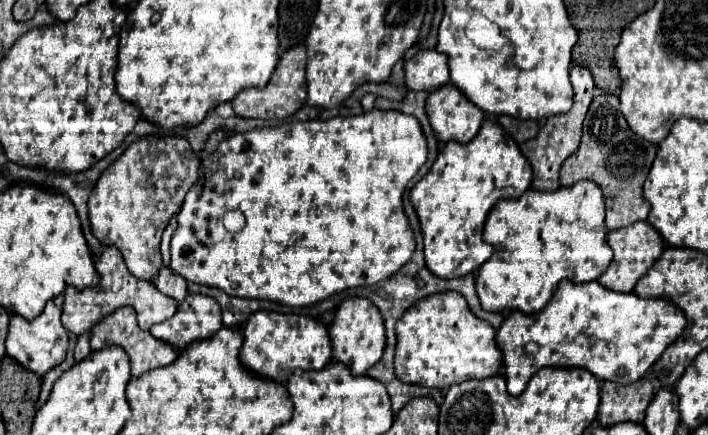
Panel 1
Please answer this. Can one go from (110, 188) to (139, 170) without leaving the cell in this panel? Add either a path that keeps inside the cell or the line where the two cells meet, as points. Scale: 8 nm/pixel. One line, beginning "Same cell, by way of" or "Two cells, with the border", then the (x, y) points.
Same cell, by way of (126, 184)

